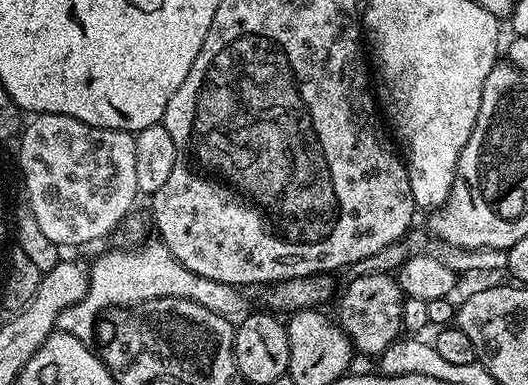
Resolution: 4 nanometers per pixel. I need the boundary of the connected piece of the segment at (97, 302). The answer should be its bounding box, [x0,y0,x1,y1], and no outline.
[58,242,244,341]

